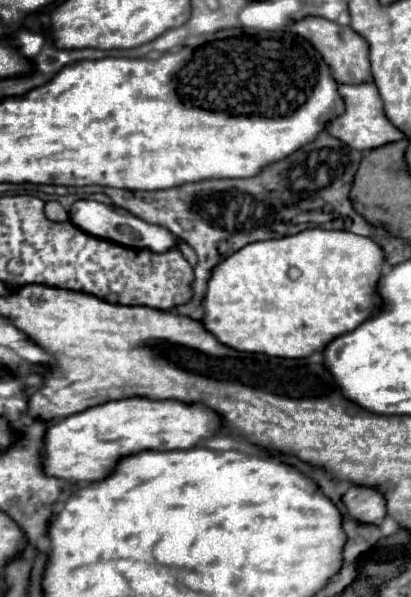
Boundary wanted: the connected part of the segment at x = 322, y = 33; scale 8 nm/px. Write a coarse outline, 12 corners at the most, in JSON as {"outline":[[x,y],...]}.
{"outline":[[319,16],[285,30],[309,40],[339,84],[373,80],[367,42]]}

